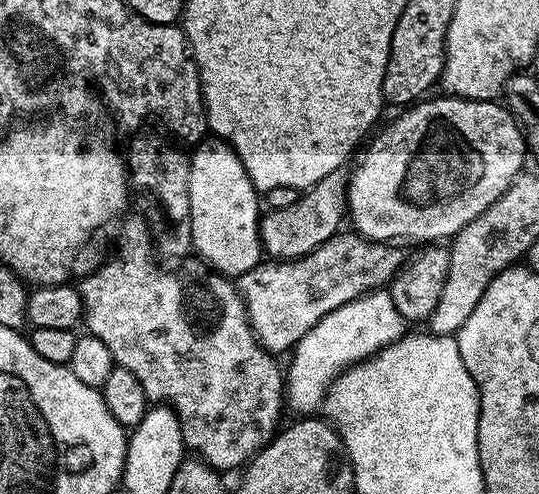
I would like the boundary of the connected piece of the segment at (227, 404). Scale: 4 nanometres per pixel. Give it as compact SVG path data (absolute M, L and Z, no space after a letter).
M140 214L126 215L120 221L121 233L117 236L117 257L106 262L102 268L97 268L82 284L79 284L79 291L85 307L83 324L88 335L99 338L107 350L111 350L113 363L116 367L131 370L135 378L139 378L139 386L143 386L145 396L150 402L164 402L170 405L176 412L177 418L182 426L182 438L185 440L186 449L190 453L196 454L212 468L226 470L225 468L240 469L242 465L253 459L270 440L273 439L282 423L281 410L283 412L283 397L286 395L286 381L283 379L283 368L276 364L274 353L267 351L262 344L257 342L257 336L253 328L249 325L249 318L243 318L241 311L245 304L241 300L241 294L237 290L237 285L230 277L221 275L220 272L213 271L208 264L197 258L189 258L178 263L174 272L168 272L165 268L160 268L153 261L155 249L153 241L149 235L149 225Z

